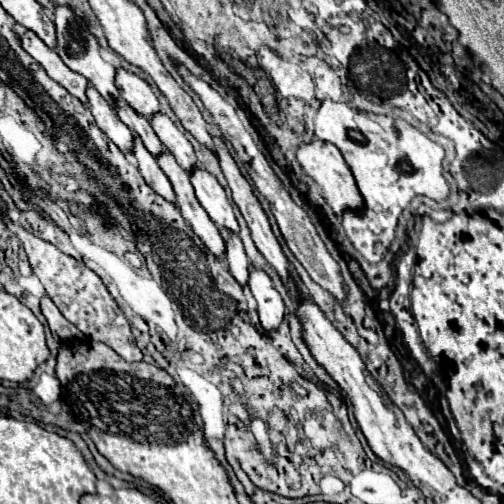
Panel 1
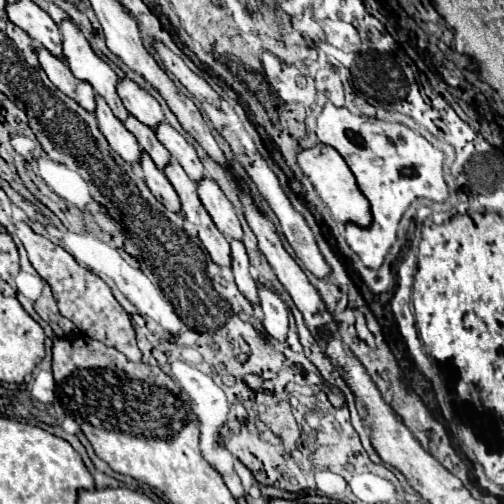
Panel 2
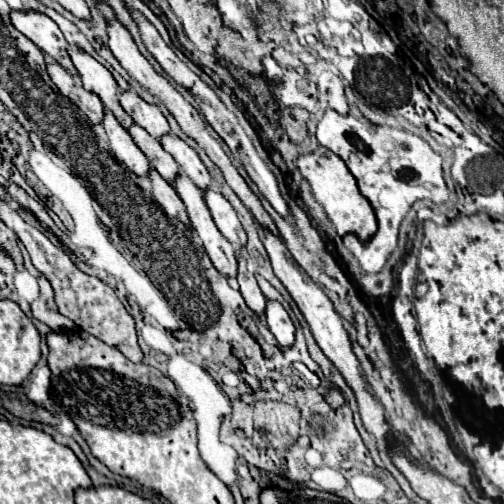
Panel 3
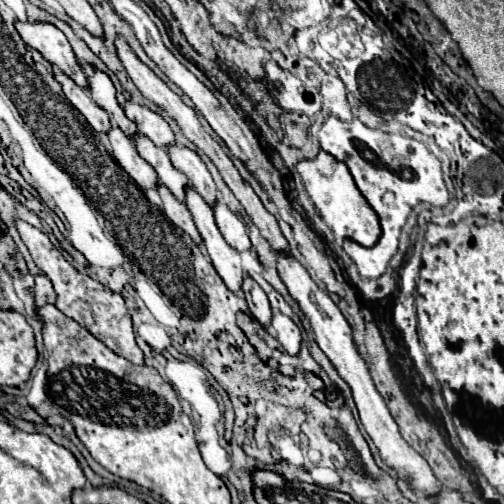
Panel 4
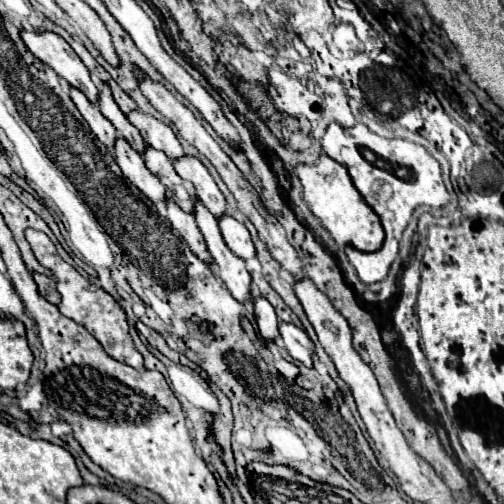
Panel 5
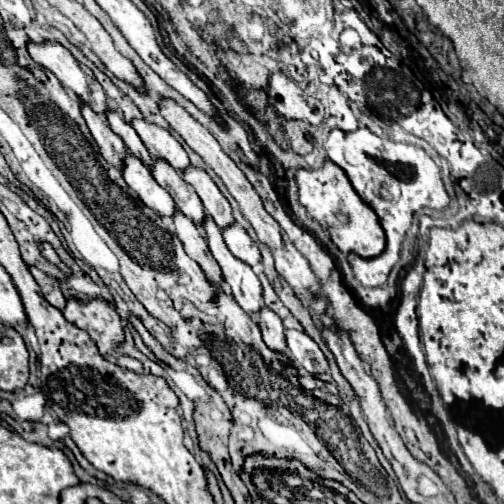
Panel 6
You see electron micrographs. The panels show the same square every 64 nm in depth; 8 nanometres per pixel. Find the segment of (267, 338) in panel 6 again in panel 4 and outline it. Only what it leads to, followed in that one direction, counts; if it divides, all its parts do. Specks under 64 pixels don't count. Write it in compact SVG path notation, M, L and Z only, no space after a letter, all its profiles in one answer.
M250 276L244 278L242 290L244 290L244 296L246 296L246 302L248 302L252 316L260 322L262 328L268 328L272 322L272 308L270 308L270 302L268 302L264 290Z

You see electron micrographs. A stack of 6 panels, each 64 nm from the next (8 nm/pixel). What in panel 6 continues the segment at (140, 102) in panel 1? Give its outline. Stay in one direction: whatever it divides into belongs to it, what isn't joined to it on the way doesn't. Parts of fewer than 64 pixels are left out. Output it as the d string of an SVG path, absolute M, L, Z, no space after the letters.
M132 120L132 126L154 158L166 160L176 172L184 172L190 166L188 154L184 152L180 142L168 130L156 126L156 124L150 124L146 120Z

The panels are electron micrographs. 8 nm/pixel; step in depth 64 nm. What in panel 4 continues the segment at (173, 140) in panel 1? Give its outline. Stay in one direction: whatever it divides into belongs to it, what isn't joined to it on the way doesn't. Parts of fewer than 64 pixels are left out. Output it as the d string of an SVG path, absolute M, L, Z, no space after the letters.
M172 146L168 148L170 160L176 170L180 170L184 176L188 176L192 188L206 200L208 206L216 204L220 198L220 192L216 190L216 184L206 168L206 164L200 160L200 156L188 148Z

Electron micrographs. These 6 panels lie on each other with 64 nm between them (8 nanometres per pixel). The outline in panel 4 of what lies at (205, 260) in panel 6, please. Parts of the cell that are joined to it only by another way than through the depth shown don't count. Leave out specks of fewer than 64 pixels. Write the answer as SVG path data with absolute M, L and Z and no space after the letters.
M162 184L158 186L158 194L160 194L160 198L162 198L164 214L168 216L168 220L170 220L174 226L178 226L180 230L184 230L184 232L194 240L194 244L202 244L200 234L198 234L198 230L196 230L196 226L194 226L194 220L192 220L192 214L190 214L190 210L188 210L188 206L182 204L182 202L178 202L178 200L174 198L174 194L172 194L166 186L162 186Z

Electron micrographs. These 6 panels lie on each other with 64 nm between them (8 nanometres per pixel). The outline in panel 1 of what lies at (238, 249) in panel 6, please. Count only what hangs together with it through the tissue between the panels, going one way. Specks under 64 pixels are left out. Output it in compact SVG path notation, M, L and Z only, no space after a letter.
M196 168L190 178L192 178L192 186L196 190L196 198L202 204L202 208L208 212L212 222L218 228L228 228L230 232L238 234L240 226L236 222L232 204L226 198L226 192L218 184L218 180L210 172L206 172L202 168Z

